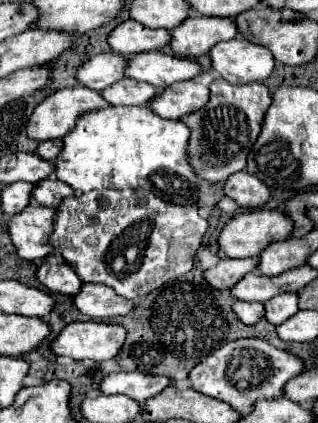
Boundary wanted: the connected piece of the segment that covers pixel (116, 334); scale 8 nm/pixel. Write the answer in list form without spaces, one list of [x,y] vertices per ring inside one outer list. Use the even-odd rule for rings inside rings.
[[[78,321],[66,325],[52,341],[54,355],[66,355],[76,361],[106,361],[120,351],[126,331],[120,325],[98,321]]]

